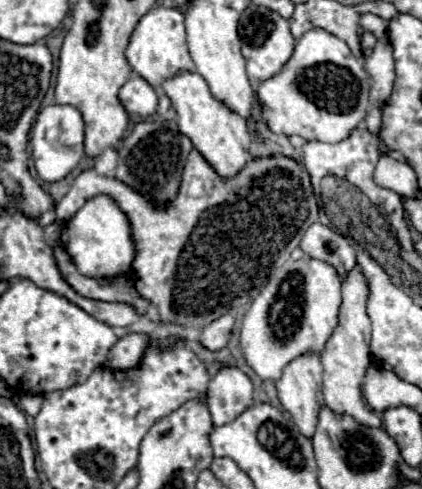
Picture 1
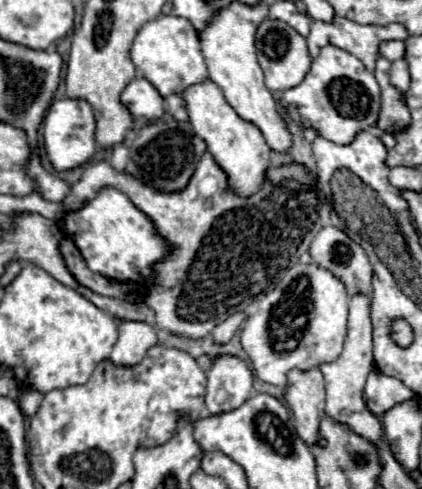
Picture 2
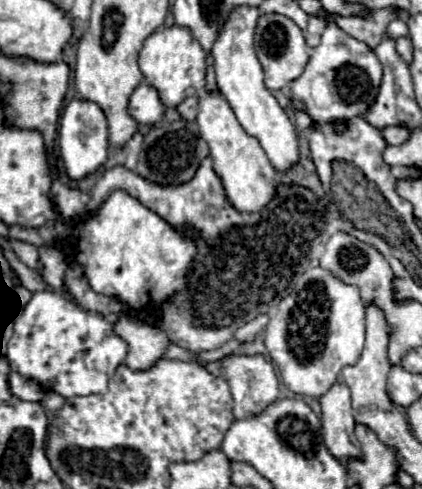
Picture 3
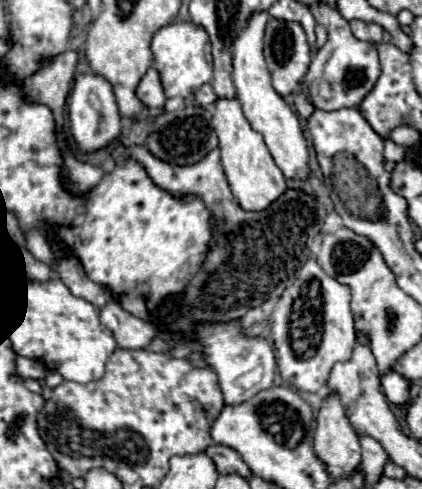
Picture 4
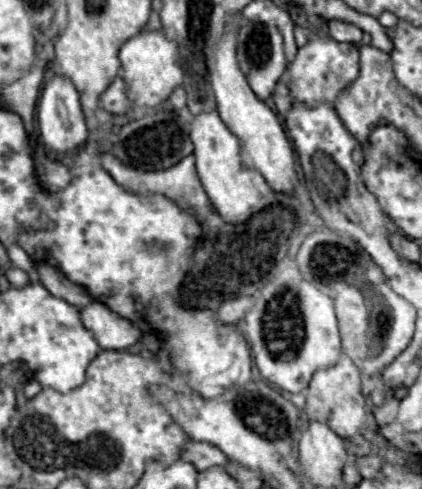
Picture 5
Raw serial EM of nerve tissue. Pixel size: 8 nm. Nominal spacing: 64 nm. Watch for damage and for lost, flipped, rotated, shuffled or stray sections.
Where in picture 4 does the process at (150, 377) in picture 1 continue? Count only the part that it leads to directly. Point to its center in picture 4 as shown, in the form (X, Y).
(156, 403)

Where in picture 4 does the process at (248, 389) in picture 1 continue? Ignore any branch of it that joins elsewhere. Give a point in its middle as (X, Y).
(247, 366)

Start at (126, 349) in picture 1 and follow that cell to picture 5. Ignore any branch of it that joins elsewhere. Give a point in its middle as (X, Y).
(112, 333)

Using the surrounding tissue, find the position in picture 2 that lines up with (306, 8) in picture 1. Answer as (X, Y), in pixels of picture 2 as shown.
(324, 24)

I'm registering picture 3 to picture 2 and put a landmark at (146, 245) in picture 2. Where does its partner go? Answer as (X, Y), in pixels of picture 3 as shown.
(153, 252)

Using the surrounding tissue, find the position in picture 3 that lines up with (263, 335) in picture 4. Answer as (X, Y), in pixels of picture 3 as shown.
(260, 345)

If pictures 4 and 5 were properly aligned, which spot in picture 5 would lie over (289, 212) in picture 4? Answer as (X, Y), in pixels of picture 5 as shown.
(269, 215)

